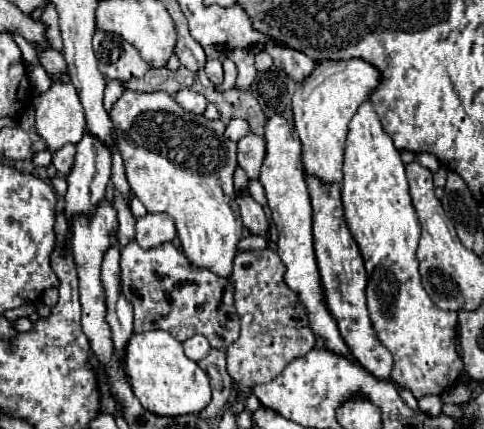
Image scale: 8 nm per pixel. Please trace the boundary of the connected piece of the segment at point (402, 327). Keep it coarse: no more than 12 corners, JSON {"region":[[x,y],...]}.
{"region":[[370,101],[350,121],[342,203],[368,311],[416,399],[462,373],[458,314],[416,259],[404,163]]}

